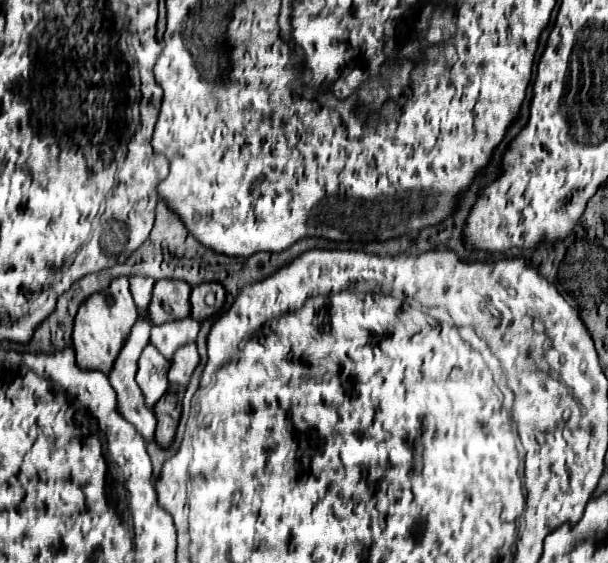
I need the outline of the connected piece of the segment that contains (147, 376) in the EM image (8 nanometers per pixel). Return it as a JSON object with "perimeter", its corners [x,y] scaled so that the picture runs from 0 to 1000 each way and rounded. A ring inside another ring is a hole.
{"perimeter":[[[240,613],[227,638],[227,666],[224,680],[230,684],[240,719],[250,723],[276,691],[276,652],[280,645],[260,627],[253,613]]]}

